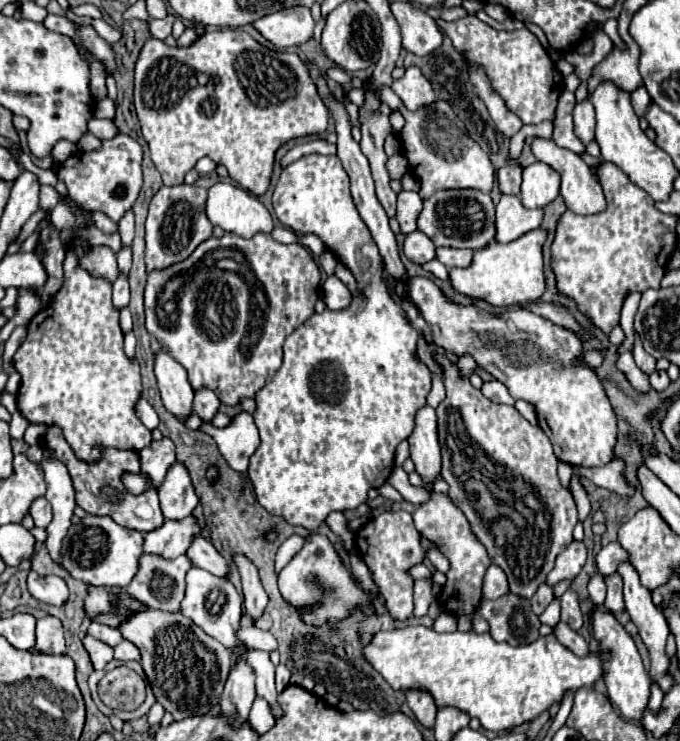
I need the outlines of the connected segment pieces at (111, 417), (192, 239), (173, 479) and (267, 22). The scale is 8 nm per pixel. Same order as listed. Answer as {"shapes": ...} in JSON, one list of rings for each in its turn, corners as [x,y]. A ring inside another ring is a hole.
{"shapes":[[[[75,239],[75,249],[67,253],[63,263],[65,285],[57,293],[53,305],[29,321],[27,339],[15,353],[15,367],[21,375],[21,387],[17,393],[21,415],[31,423],[59,425],[79,459],[97,461],[101,457],[101,445],[139,451],[151,443],[151,431],[135,415],[135,403],[141,397],[141,373],[137,361],[123,353],[119,313],[115,313],[115,307],[111,305],[111,283],[91,277],[77,265],[79,255],[85,249],[83,241]]],[[[175,185],[175,187],[161,187],[151,203],[149,203],[149,215],[145,223],[145,263],[147,271],[165,269],[167,265],[179,263],[187,259],[199,243],[211,237],[213,225],[209,223],[205,215],[205,201],[207,201],[207,189],[197,185]]],[[[175,461],[169,467],[165,481],[159,487],[159,501],[165,519],[179,519],[193,513],[199,499],[193,489],[191,475],[183,463]]],[[[309,7],[281,9],[277,13],[261,17],[253,25],[265,39],[269,39],[279,49],[303,45],[313,37],[315,29],[315,21]]]]}

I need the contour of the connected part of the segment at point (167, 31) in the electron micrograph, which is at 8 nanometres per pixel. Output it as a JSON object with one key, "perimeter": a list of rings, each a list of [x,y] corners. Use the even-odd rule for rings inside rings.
{"perimeter":[[[167,15],[165,19],[151,19],[149,21],[149,31],[151,31],[151,37],[155,39],[167,39],[171,35],[171,25],[173,25],[175,17],[173,15]]]}

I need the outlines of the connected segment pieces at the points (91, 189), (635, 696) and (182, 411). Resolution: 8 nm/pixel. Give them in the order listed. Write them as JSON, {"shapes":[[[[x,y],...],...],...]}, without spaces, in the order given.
{"shapes":[[[[117,131],[113,139],[101,141],[101,149],[87,153],[77,151],[75,155],[71,155],[65,163],[59,165],[57,177],[65,181],[69,197],[77,209],[85,209],[87,213],[101,211],[111,221],[119,223],[119,219],[133,207],[143,185],[141,159],[143,147],[139,145],[139,141]]],[[[595,611],[593,631],[595,631],[595,639],[599,641],[599,647],[607,649],[605,685],[607,685],[611,703],[617,705],[617,709],[621,711],[623,717],[633,719],[633,721],[641,721],[641,717],[647,709],[649,697],[651,697],[651,677],[647,677],[643,659],[637,651],[633,637],[621,627],[621,623],[613,617],[613,613],[603,613],[603,611]]],[[[165,349],[155,355],[155,377],[167,411],[179,419],[191,415],[191,401],[195,393],[187,381],[187,371]]]]}

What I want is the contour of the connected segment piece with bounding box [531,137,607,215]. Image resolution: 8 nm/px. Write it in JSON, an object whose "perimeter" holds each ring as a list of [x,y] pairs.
{"perimeter":[[[539,137],[533,141],[531,149],[533,149],[533,155],[539,161],[551,165],[561,175],[561,197],[565,199],[567,209],[571,209],[577,215],[595,215],[595,213],[605,211],[607,201],[605,201],[605,195],[603,195],[603,189],[593,179],[593,171],[585,165],[585,161],[577,153],[557,147],[551,139],[539,139]]]}

